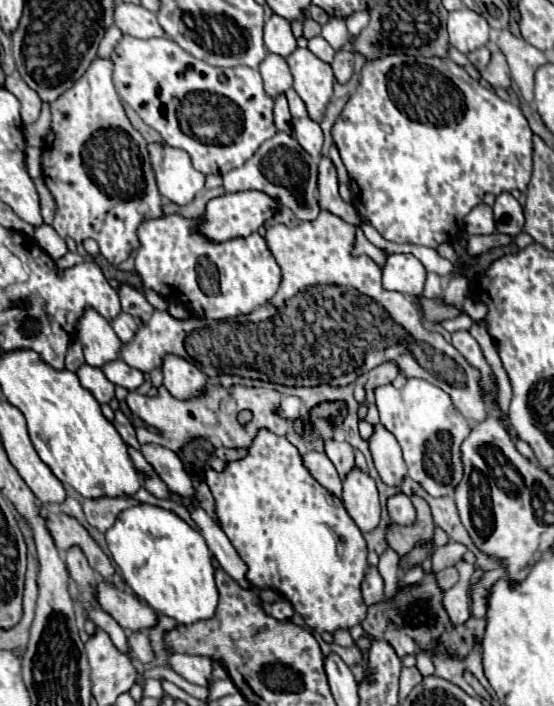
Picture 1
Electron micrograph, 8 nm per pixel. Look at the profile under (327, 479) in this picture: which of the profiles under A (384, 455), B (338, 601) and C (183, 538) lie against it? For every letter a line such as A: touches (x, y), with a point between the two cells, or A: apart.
A: apart
B: touches (316, 480)
C: apart

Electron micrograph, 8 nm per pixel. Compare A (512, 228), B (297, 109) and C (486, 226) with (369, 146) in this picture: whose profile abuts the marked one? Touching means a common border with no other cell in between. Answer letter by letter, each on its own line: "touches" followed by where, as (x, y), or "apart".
A: touches (502, 192)
B: apart
C: touches (466, 214)

